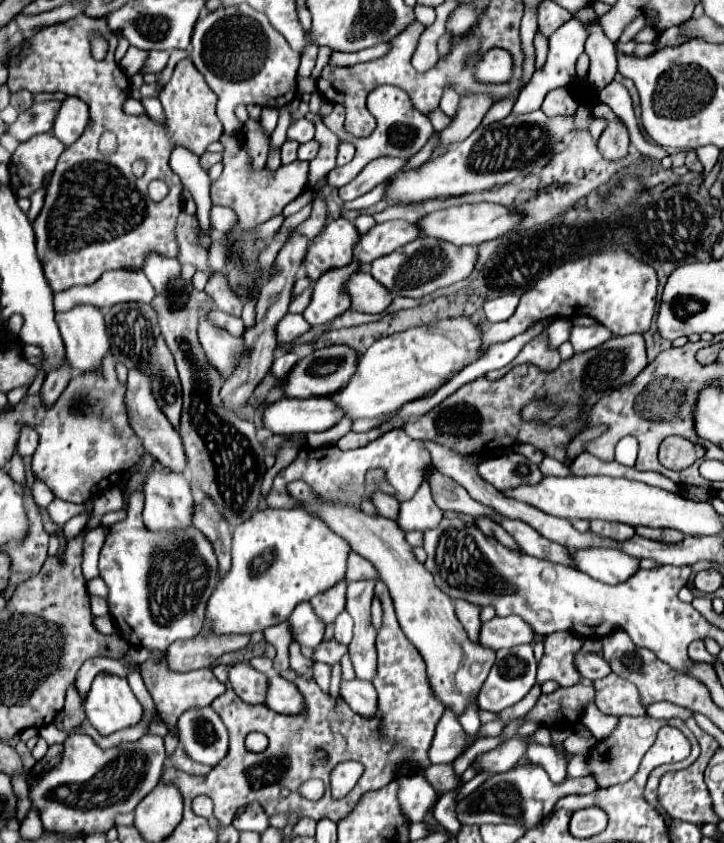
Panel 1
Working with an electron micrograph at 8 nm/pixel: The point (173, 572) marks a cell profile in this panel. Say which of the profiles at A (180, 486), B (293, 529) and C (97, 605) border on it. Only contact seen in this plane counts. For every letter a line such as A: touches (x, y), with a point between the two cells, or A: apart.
A: touches (157, 530)
B: touches (206, 605)
C: touches (107, 605)

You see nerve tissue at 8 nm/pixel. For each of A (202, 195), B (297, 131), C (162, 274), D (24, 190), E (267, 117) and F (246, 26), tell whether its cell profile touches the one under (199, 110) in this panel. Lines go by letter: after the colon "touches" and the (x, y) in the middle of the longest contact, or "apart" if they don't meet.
A: touches (170, 164)
B: apart
C: touches (156, 253)
D: touches (58, 159)
E: apart
F: touches (210, 89)

